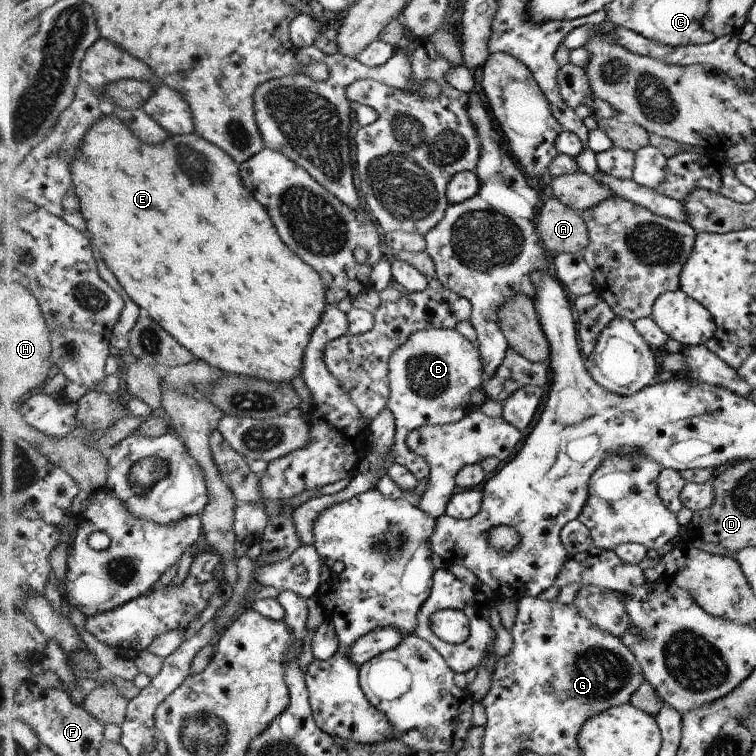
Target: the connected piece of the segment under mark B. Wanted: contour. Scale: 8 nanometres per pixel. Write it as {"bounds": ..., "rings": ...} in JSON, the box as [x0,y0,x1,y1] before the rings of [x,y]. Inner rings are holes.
{"bounds":[387,328,483,480],"rings":[[[427,328],[416,331],[406,343],[394,352],[390,360],[391,394],[387,402],[387,408],[392,412],[395,424],[395,439],[394,444],[391,446],[394,462],[404,465],[407,469],[411,469],[419,480],[429,477],[431,472],[430,465],[426,458],[411,449],[407,443],[407,437],[412,431],[426,424],[443,425],[460,422],[466,416],[466,412],[470,412],[470,410],[464,410],[464,398],[468,400],[468,396],[474,390],[481,389],[480,384],[483,384],[483,368],[483,357],[478,345],[468,340],[463,333],[458,332],[456,329]]]}

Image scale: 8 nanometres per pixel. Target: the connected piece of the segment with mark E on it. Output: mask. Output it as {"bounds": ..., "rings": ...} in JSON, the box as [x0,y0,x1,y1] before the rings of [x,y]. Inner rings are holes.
{"bounds":[74,113,327,383],"rings":[[[106,113],[105,117],[95,124],[88,132],[83,142],[83,148],[75,156],[74,176],[77,195],[81,199],[80,212],[86,217],[93,246],[104,257],[108,268],[118,276],[126,292],[132,296],[144,311],[154,320],[159,321],[163,328],[168,329],[188,350],[192,350],[198,359],[206,360],[212,366],[218,366],[229,374],[252,376],[252,378],[272,383],[292,382],[296,376],[303,372],[303,358],[306,354],[307,344],[315,328],[322,322],[324,311],[327,310],[327,287],[323,277],[316,272],[312,265],[301,258],[297,253],[284,244],[274,221],[267,208],[255,199],[254,193],[248,188],[241,174],[239,163],[220,145],[206,140],[198,132],[187,135],[171,135],[166,144],[144,144],[132,132],[132,128],[114,114]],[[206,202],[212,212],[206,212]]]}

